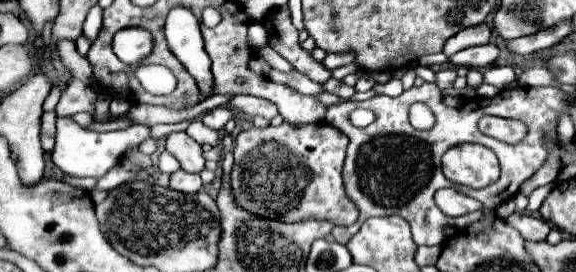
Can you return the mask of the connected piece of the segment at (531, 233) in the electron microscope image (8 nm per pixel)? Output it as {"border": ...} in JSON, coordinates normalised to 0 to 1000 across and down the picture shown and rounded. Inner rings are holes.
{"border":[[[892,779],[889,794],[878,801],[878,816],[896,838],[913,882],[948,882],[951,853],[955,853],[955,824],[948,824],[941,801],[920,794],[920,787],[906,787],[906,779]]]}

